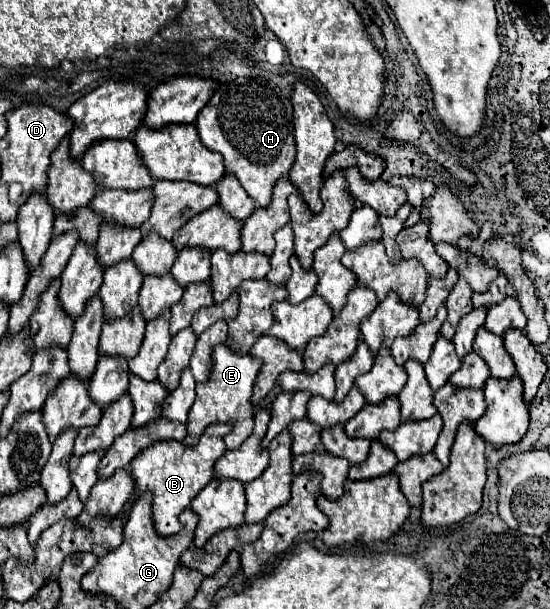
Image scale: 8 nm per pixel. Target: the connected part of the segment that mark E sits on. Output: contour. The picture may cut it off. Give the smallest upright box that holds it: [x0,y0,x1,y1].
[185,343,261,449]

